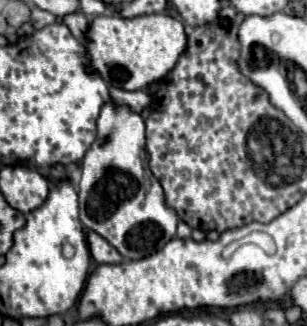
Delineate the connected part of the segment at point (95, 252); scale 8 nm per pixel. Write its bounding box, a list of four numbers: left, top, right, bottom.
[86,232,122,264]

